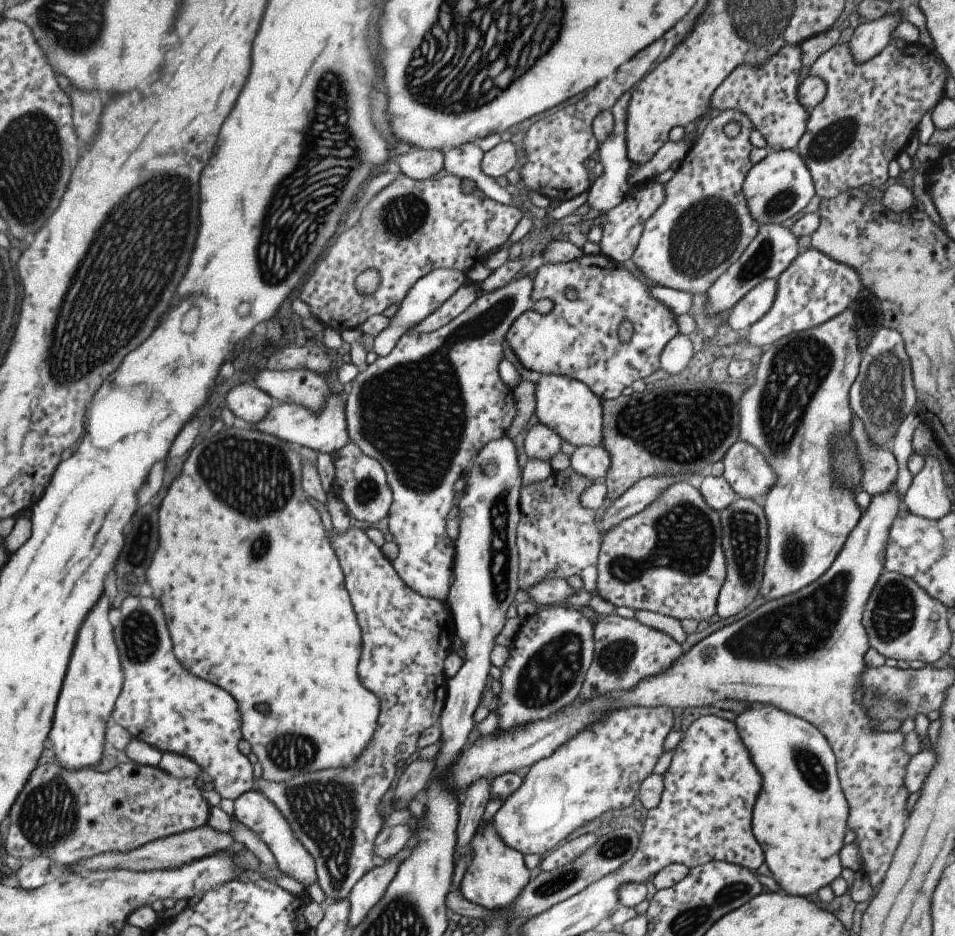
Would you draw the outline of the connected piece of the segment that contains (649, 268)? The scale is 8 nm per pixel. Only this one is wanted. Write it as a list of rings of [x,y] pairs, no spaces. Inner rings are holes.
[[[731,109],[716,112],[705,120],[688,152],[679,161],[673,176],[664,184],[663,202],[644,222],[642,233],[631,255],[631,262],[647,280],[674,291],[703,294],[732,262],[740,258],[741,252],[757,234],[758,226],[748,213],[748,206],[741,192],[744,176],[752,165],[748,157],[752,147],[748,140],[751,129],[752,124],[747,116]],[[728,122],[739,124],[736,137],[729,138],[723,134],[723,126]]]

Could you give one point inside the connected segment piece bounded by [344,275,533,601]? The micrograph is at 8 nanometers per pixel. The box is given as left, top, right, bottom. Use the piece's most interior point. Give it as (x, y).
(422, 411)

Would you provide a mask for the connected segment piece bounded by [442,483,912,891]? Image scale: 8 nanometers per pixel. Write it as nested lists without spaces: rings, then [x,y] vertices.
[[[894,483],[887,491],[871,495],[867,508],[847,535],[835,560],[817,580],[781,598],[767,599],[747,616],[700,640],[689,651],[682,653],[667,671],[643,679],[628,691],[608,693],[590,701],[579,701],[576,698],[571,705],[546,719],[518,729],[509,729],[506,733],[495,732],[480,736],[473,746],[464,749],[457,757],[454,765],[442,777],[442,782],[449,784],[455,792],[461,792],[481,777],[489,777],[492,780],[503,773],[526,771],[534,762],[549,756],[554,748],[596,721],[603,713],[627,705],[647,708],[662,706],[670,709],[675,706],[699,708],[718,701],[731,700],[749,705],[773,705],[812,724],[828,742],[836,757],[838,781],[848,804],[846,828],[855,834],[853,842],[861,856],[861,873],[867,877],[872,890],[876,891],[892,861],[911,812],[905,809],[905,800],[909,794],[904,785],[904,776],[905,767],[912,756],[902,749],[905,735],[899,729],[891,732],[875,729],[878,724],[866,713],[864,704],[861,704],[860,680],[866,668],[863,654],[870,647],[861,619],[864,604],[881,574],[881,568],[884,567],[889,527],[902,507],[902,496],[896,491]]]

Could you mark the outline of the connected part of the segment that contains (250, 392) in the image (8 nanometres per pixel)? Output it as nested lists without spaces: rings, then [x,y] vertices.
[[[245,382],[225,394],[225,406],[243,425],[255,424],[271,407],[271,397],[253,383]]]

